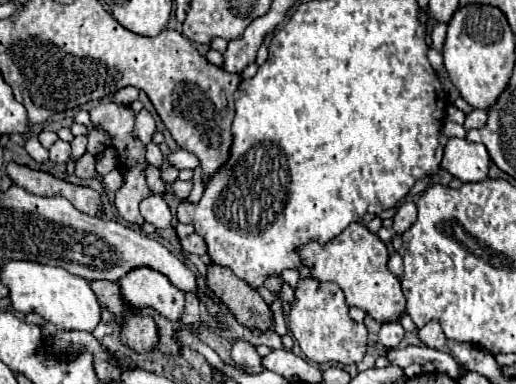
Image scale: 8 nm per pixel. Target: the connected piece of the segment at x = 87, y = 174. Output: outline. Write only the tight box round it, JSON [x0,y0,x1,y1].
[74,153,96,179]

